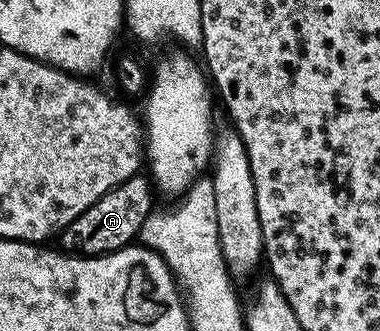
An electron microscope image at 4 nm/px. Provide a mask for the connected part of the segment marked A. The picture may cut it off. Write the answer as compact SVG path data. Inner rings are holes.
M141 173L111 188L103 197L99 197L99 201L95 201L95 205L79 213L79 217L75 217L71 225L59 232L60 250L80 256L106 255L121 247L130 246L136 240L143 221L147 221L147 217L154 210L153 195L155 196L153 185Z

